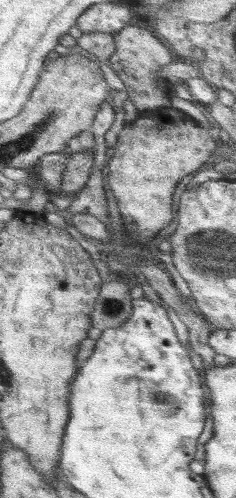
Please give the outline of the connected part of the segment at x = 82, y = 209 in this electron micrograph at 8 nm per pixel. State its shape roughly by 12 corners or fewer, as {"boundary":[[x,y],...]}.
{"boundary":[[101,169],[87,184],[63,214],[88,213],[110,225]]}

